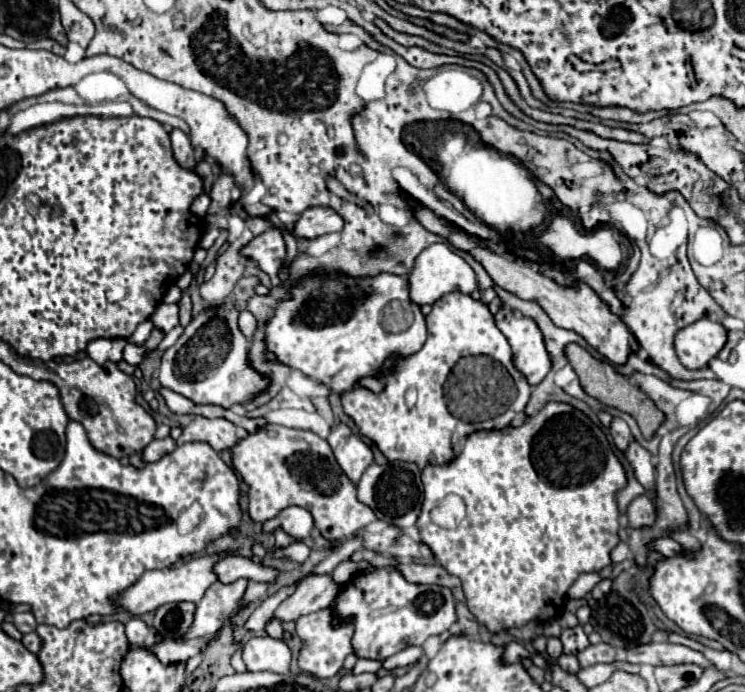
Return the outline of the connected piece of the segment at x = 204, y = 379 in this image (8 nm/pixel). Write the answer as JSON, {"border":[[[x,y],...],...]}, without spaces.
{"border":[[[222,303],[222,305],[212,305],[204,309],[202,313],[194,315],[192,321],[184,327],[180,339],[176,341],[174,347],[166,349],[162,355],[160,363],[160,383],[162,387],[184,395],[186,399],[194,403],[210,403],[210,405],[222,405],[222,407],[234,407],[234,405],[244,405],[256,399],[260,393],[264,393],[270,385],[270,379],[256,369],[252,369],[248,361],[248,351],[250,351],[250,339],[246,339],[238,327],[238,315],[240,309],[234,303]]]}

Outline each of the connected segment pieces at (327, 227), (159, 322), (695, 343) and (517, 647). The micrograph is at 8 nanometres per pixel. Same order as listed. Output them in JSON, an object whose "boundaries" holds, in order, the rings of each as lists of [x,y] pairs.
{"boundaries":[[[[310,207],[302,213],[300,221],[294,227],[296,237],[304,239],[316,239],[326,233],[342,231],[344,219],[330,207]]],[[[160,303],[156,313],[152,315],[152,325],[154,329],[168,333],[170,329],[174,329],[178,325],[178,305],[168,305],[168,303]]],[[[708,317],[682,327],[674,337],[674,349],[680,363],[688,369],[706,367],[726,343],[726,329]]],[[[508,643],[504,647],[504,661],[506,663],[514,663],[516,659],[524,659],[524,657],[528,657],[528,651],[520,643]]]]}

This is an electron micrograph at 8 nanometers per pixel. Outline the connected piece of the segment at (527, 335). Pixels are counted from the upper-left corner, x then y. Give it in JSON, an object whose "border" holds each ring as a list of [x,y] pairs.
{"border":[[[502,307],[496,313],[496,325],[512,345],[516,367],[526,375],[530,385],[538,385],[552,367],[538,323],[530,317],[514,313],[508,307]]]}

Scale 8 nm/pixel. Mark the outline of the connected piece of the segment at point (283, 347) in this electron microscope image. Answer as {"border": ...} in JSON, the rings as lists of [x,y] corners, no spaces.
{"border":[[[380,273],[378,277],[372,277],[372,279],[354,279],[354,277],[346,277],[346,275],[320,275],[320,277],[304,279],[290,291],[288,299],[278,305],[274,317],[266,323],[268,351],[272,351],[278,357],[278,361],[286,363],[292,369],[300,369],[302,373],[306,373],[312,379],[322,381],[334,393],[340,395],[340,393],[352,389],[360,377],[376,375],[376,371],[382,369],[382,363],[386,357],[390,357],[390,355],[406,357],[406,355],[416,353],[424,345],[426,323],[424,323],[420,305],[416,305],[416,303],[412,303],[414,323],[408,331],[388,333],[382,329],[382,325],[380,325],[382,309],[392,299],[410,301],[406,277]]]}

